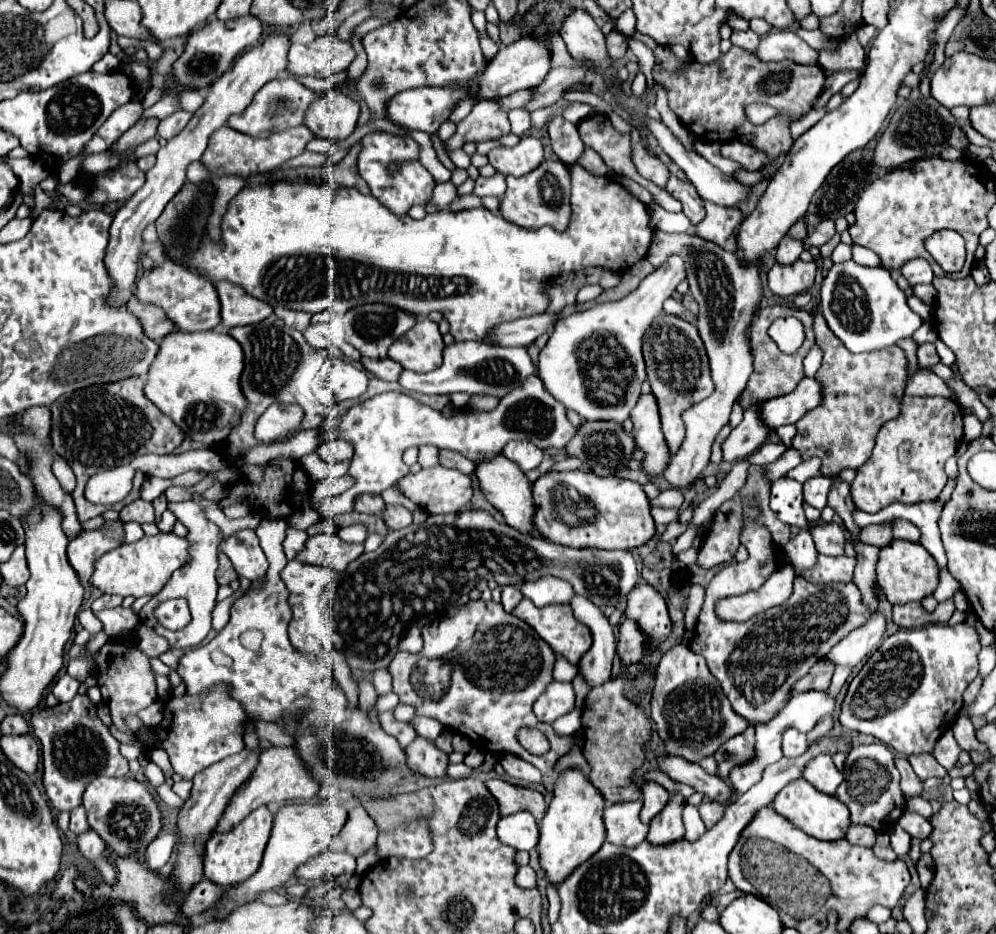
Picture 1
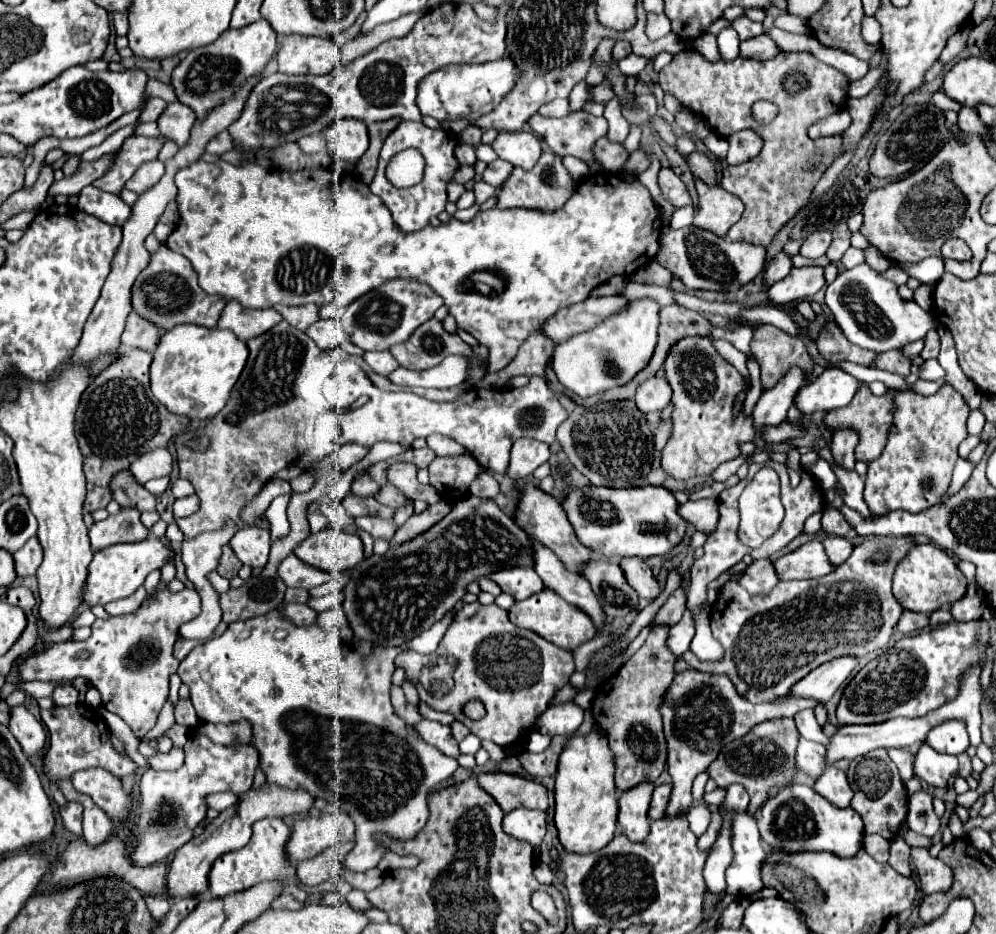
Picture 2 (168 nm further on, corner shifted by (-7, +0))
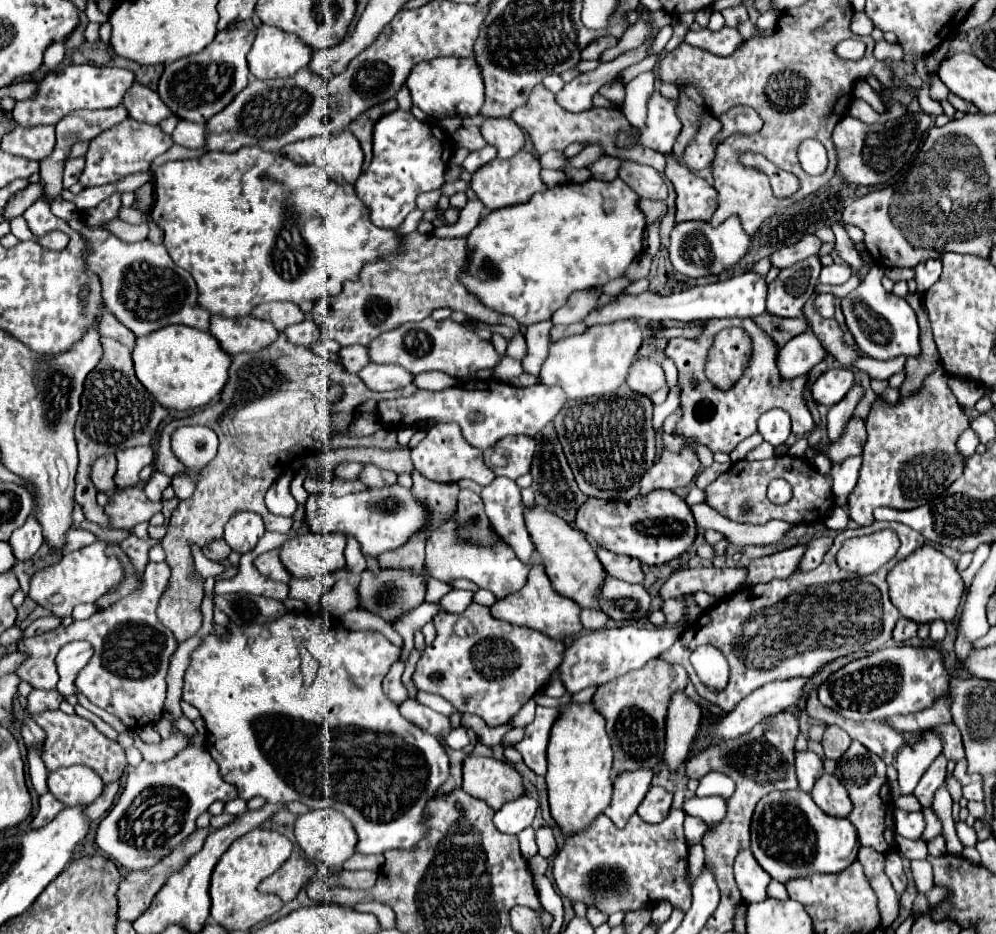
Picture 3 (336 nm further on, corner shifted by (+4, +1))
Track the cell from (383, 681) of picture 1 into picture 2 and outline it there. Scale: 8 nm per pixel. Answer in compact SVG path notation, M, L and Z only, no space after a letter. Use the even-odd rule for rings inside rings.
M455 610L448 612L424 634L404 642L404 646L380 650L372 648L370 656L358 654L350 644L344 644L338 632L326 632L320 626L294 626L276 614L256 616L246 622L228 624L222 636L210 638L198 644L180 662L178 676L190 688L190 700L204 722L234 724L240 720L250 722L250 744L260 754L260 768L266 774L268 784L282 788L308 790L314 798L324 798L350 814L356 822L356 844L346 854L346 868L364 872L374 868L388 846L376 840L376 832L382 832L390 840L410 840L418 834L428 820L428 794L430 790L450 778L458 768L454 758L440 754L434 746L428 746L418 732L394 714L390 704L394 658L404 650L436 652L440 638L452 622ZM276 630L288 630L284 640L274 636Z

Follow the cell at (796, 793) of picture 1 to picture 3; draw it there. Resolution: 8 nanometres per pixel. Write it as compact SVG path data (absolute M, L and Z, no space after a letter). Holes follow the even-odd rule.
M791 789L791 791L773 791L759 799L755 813L753 813L753 821L751 821L751 851L757 863L773 879L777 879L779 883L785 883L793 877L805 877L811 873L839 873L847 869L857 859L859 843L857 843L857 833L853 825L849 823L849 819L831 817L823 813L813 803L809 793L801 789Z

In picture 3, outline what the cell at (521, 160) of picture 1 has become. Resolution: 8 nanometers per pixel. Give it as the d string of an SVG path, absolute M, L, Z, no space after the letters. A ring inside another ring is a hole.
M513 119L507 121L483 121L481 125L483 139L497 149L497 157L511 159L525 145L525 133Z

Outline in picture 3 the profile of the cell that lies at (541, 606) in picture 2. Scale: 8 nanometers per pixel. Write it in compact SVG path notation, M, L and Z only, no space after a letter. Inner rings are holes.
M535 565L531 571L529 571L529 579L525 583L523 589L519 589L517 593L505 597L505 599L499 599L493 607L491 607L491 615L495 619L501 619L501 621L507 621L511 625L521 625L521 627L529 627L529 629L535 629L551 639L565 639L565 637L571 637L571 635L577 635L583 627L579 623L579 611L581 607L569 599L569 597L563 597L559 595L549 577L545 575L545 569L543 565Z

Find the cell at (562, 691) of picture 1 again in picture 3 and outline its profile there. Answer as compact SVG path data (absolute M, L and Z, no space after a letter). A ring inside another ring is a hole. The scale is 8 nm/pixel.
M537 707L535 721L525 727L525 737L517 745L513 745L521 755L525 765L537 775L545 775L547 771L547 743L553 723L559 719L559 709Z

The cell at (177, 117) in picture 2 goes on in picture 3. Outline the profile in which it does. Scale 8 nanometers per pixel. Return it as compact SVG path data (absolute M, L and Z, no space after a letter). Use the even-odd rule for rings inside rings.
M135 83L133 89L129 89L123 105L129 111L131 119L147 123L147 125L159 125L163 119L171 117L171 111L161 101L159 93L151 91L145 85L139 85L139 83Z

